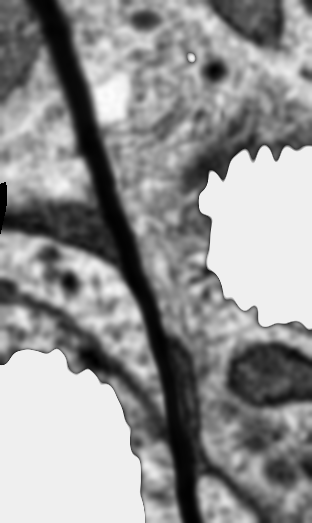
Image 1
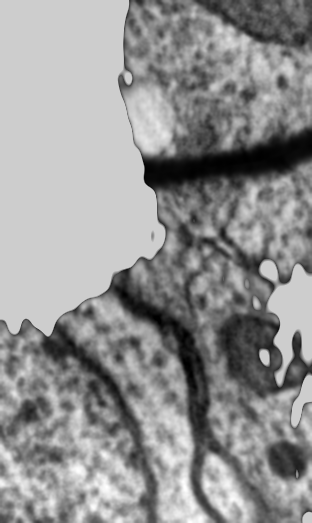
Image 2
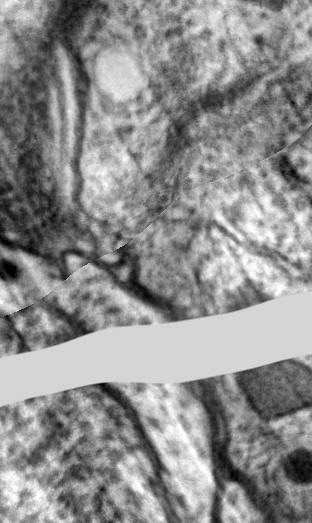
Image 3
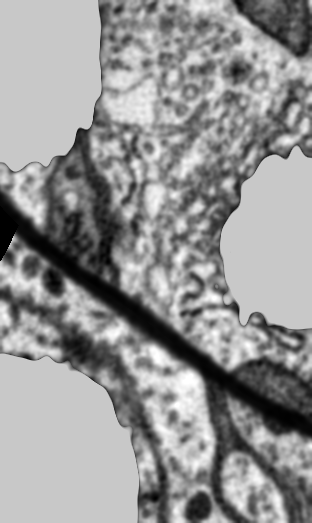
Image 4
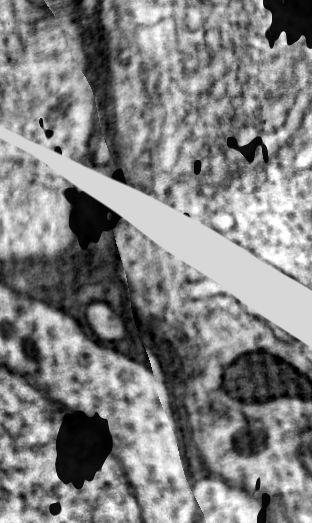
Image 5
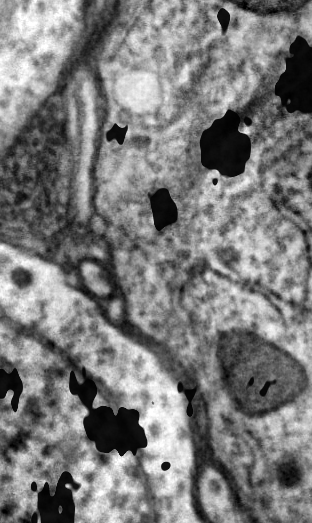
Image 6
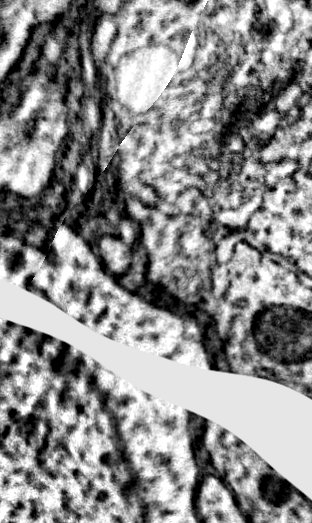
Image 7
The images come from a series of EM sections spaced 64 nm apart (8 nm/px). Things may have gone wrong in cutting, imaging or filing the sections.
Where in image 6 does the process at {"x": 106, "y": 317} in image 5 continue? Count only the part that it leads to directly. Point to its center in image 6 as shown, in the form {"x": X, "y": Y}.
{"x": 95, "y": 279}

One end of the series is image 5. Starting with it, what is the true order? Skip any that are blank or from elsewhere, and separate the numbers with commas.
5, 4, 1, 7, 2, 3, 6

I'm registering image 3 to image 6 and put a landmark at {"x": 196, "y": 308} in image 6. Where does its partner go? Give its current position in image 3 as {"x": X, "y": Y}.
{"x": 202, "y": 266}

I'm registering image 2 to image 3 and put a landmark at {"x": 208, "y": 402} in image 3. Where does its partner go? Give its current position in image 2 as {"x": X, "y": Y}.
{"x": 185, "y": 358}

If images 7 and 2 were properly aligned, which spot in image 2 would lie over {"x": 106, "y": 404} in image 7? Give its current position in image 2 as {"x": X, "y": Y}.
{"x": 106, "y": 381}

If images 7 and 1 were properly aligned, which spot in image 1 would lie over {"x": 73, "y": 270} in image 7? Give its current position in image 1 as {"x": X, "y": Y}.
{"x": 93, "y": 287}

